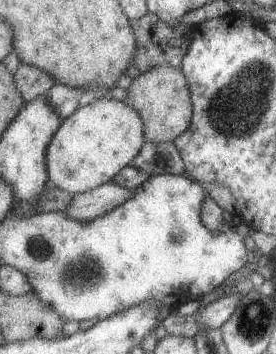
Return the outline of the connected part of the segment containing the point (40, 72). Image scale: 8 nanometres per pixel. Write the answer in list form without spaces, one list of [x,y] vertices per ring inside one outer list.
[[[22,63],[16,75],[18,87],[28,102],[47,94],[57,83],[57,79],[37,65]]]

